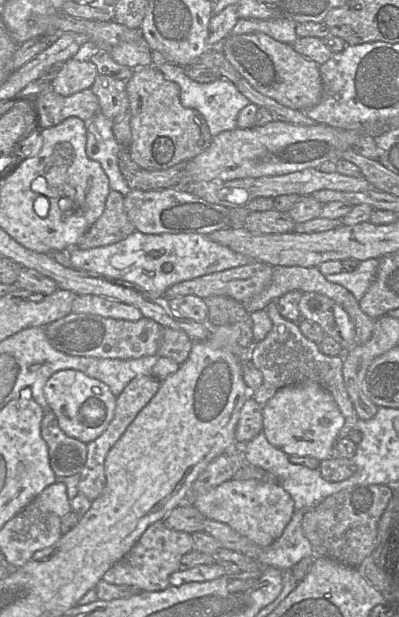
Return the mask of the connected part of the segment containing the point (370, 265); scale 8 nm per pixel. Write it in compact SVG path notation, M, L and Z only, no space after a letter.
M371 258L361 261L359 267L353 272L342 271L336 274L328 274L324 277L329 282L346 288L359 302L375 279L378 265L379 259Z

